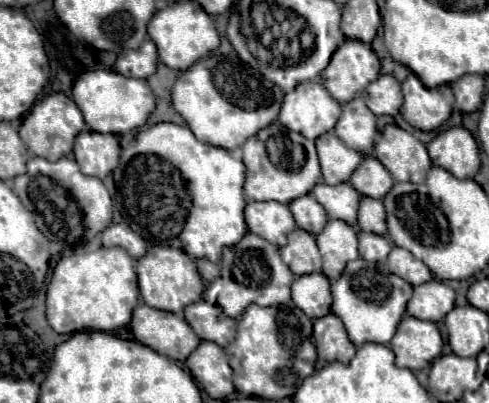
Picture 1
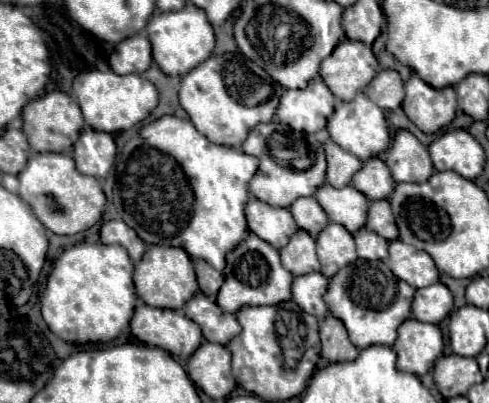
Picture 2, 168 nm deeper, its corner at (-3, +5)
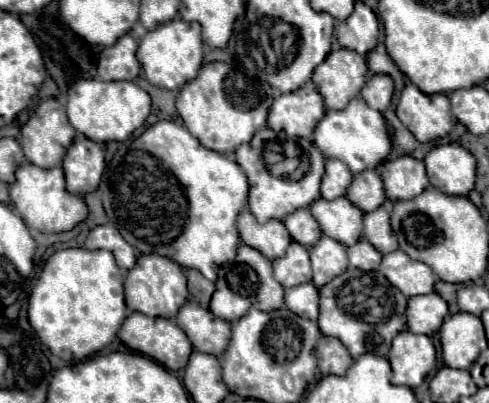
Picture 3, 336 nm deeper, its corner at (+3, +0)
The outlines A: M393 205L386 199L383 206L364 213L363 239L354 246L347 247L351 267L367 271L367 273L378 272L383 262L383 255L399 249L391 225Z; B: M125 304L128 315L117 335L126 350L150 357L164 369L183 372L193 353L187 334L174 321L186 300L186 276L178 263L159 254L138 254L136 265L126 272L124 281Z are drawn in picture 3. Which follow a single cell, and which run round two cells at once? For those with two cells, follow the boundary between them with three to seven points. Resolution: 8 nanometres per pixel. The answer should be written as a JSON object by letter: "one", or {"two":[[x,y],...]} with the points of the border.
{"A":{"two":[[363,239],[365,238],[382,255]]},"B":{"two":[[128,312],[140,311],[154,317],[168,317],[173,320]]}}

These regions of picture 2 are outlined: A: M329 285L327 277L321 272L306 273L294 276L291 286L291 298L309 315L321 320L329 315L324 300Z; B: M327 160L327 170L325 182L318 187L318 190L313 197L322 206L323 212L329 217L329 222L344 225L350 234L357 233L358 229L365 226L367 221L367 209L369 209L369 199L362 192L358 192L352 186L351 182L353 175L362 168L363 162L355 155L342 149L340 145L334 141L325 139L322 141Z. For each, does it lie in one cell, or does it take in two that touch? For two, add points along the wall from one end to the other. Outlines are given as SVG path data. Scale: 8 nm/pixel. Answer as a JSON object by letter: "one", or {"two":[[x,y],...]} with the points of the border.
{"A":"one","B":{"two":[[324,182],[328,182],[335,187],[350,184]]}}

